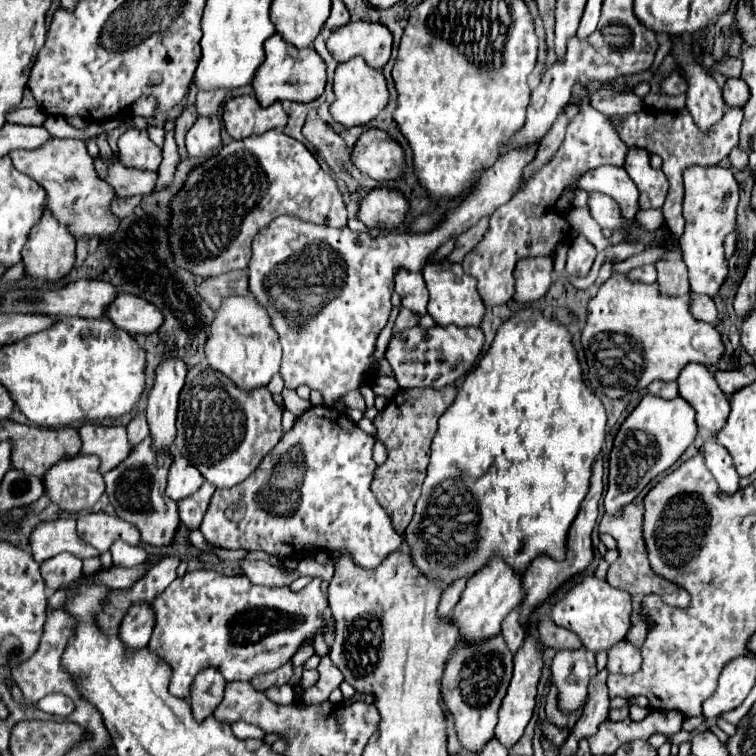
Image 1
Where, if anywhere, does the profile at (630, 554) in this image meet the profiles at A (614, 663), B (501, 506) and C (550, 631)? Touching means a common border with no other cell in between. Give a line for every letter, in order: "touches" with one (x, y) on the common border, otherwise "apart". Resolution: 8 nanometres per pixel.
A: touches (632, 643)
B: apart
C: apart

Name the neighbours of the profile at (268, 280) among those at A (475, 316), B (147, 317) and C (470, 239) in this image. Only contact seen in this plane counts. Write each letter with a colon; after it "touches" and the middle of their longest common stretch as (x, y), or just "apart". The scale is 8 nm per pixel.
A: touches (424, 263)
B: apart
C: touches (473, 224)

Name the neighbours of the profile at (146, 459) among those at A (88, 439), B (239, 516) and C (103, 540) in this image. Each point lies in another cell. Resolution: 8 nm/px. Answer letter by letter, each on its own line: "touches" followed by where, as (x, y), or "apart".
A: touches (119, 463)
B: apart
C: touches (131, 523)

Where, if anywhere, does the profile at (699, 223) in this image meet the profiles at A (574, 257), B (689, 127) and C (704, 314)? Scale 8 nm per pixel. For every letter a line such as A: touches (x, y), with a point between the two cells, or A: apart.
A: apart
B: touches (684, 192)
C: touches (703, 294)

